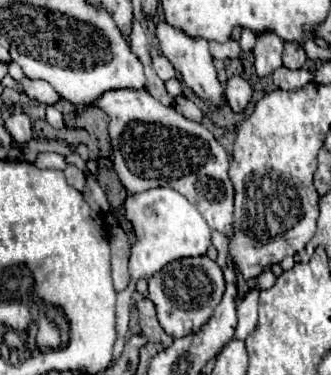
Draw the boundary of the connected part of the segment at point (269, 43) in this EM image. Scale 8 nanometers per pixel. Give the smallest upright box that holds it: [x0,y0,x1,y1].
[254,32,284,78]

